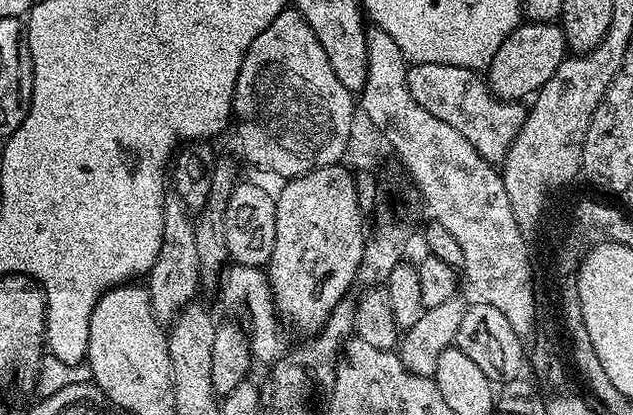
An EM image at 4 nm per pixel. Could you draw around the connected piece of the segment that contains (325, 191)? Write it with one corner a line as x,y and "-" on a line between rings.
343,163
326,165
311,173
303,173
300,177
290,178
284,184
287,186
275,197
275,242
265,272
278,316
284,322
292,321
299,329
322,329
332,307
332,302
327,301
327,289
347,291
357,281
365,240
365,214
357,207
355,173
345,166

